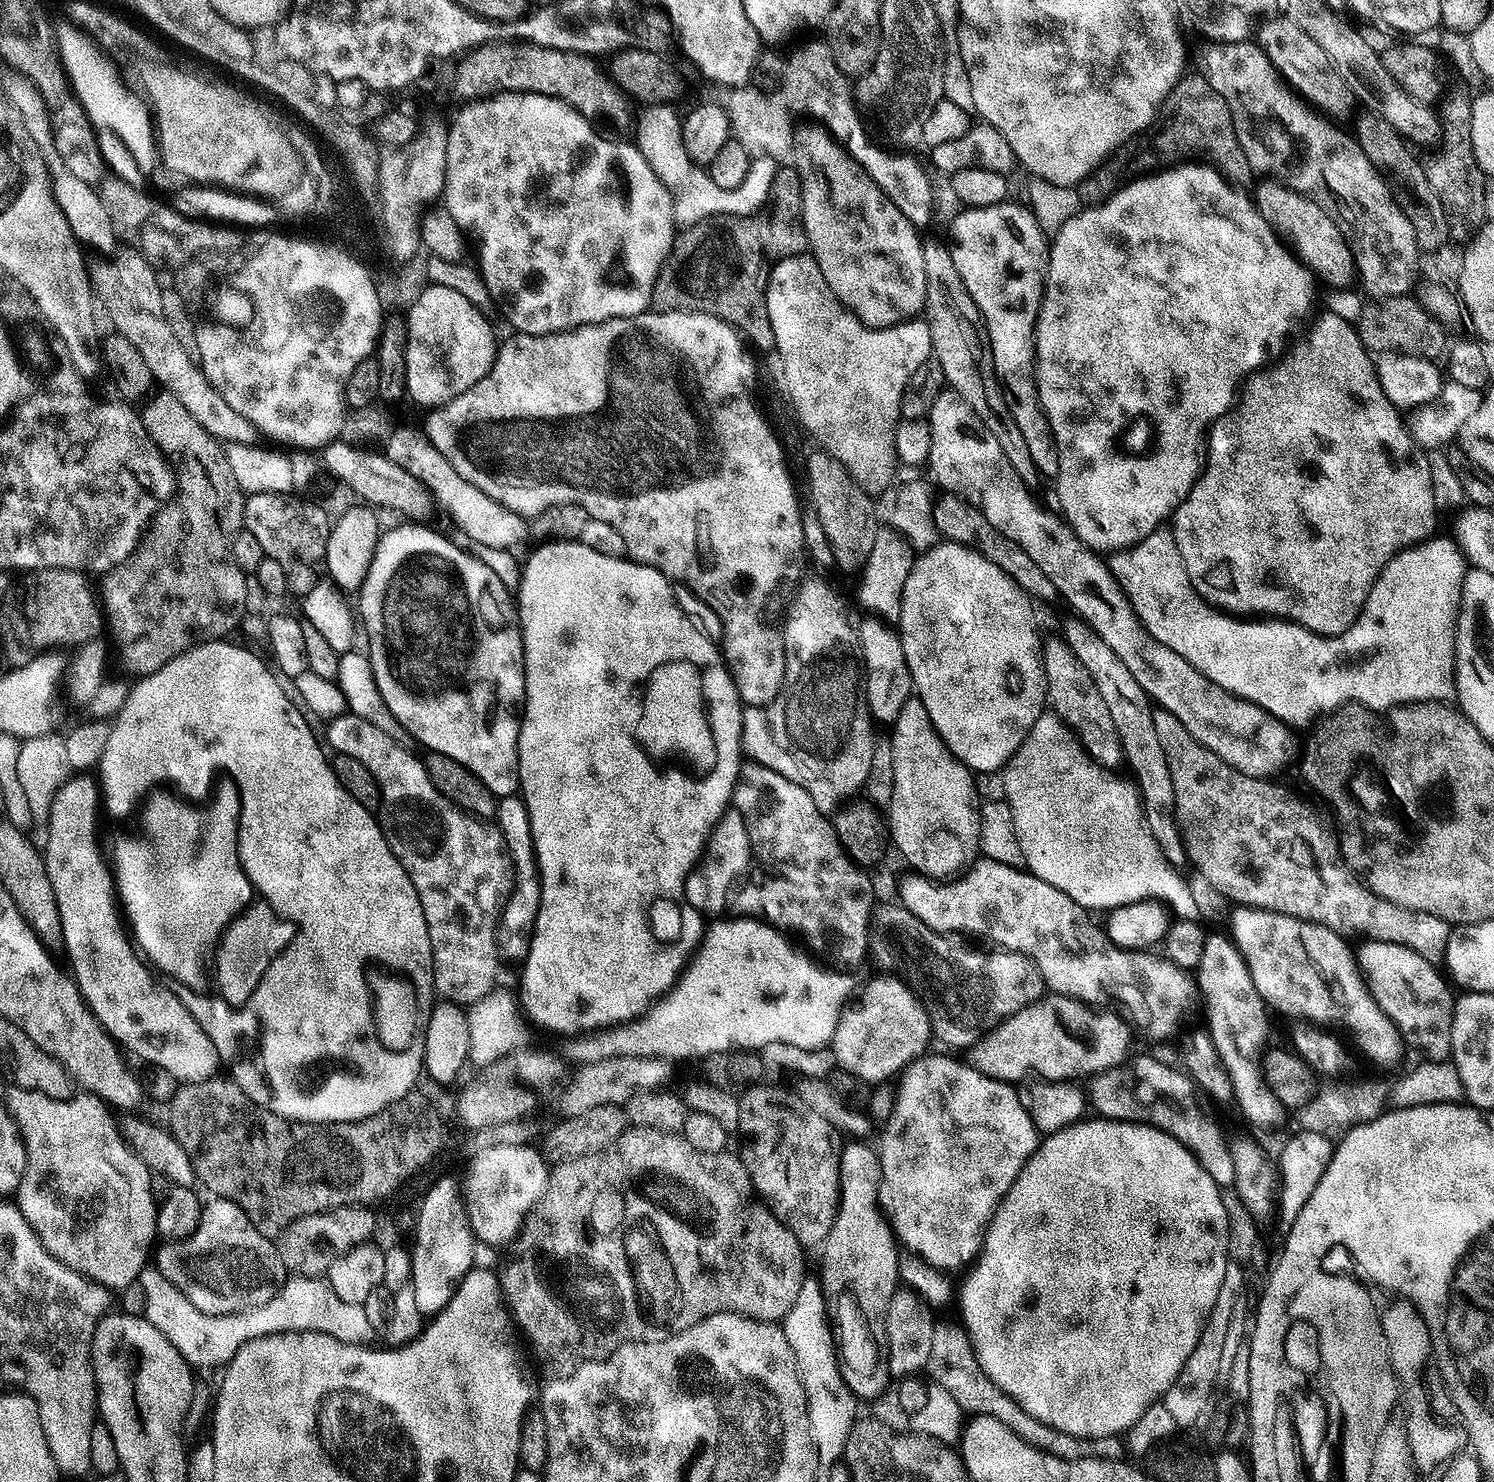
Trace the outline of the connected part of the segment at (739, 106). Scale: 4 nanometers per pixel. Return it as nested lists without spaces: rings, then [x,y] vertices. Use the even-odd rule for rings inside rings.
[[[711,83],[708,86],[705,99],[718,105],[728,118],[729,129],[734,142],[742,147],[752,158],[774,157],[782,160],[782,157],[791,157],[794,152],[791,144],[794,136],[794,123],[788,108],[781,101],[769,101],[767,96],[753,86],[732,87],[722,83]]]

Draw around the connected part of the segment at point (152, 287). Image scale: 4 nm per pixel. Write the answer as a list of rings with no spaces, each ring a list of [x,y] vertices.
[[[135,247],[122,248],[90,264],[90,279],[95,295],[103,311],[104,308],[108,311],[116,327],[113,329],[141,352],[146,366],[150,366],[153,381],[161,389],[172,392],[174,398],[178,398],[178,402],[182,402],[182,406],[186,406],[186,410],[190,410],[190,414],[202,422],[202,426],[214,439],[228,444],[256,444],[258,433],[253,424],[246,422],[238,410],[226,406],[226,398],[214,390],[193,353],[187,352],[182,342],[178,342],[162,310],[162,284],[156,281],[157,269]]]

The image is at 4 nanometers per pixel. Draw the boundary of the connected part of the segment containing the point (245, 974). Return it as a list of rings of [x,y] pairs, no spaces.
[[[254,908],[240,910],[234,922],[236,924],[230,929],[232,940],[225,939],[222,944],[224,973],[220,980],[224,985],[220,992],[218,988],[218,996],[226,1002],[228,1012],[244,1012],[244,1008],[252,1004],[252,996],[260,992],[260,984],[264,984],[268,972],[272,972],[272,964],[282,959],[284,952],[288,952],[288,948],[300,940],[299,921],[291,920],[285,913],[274,914],[272,908]]]

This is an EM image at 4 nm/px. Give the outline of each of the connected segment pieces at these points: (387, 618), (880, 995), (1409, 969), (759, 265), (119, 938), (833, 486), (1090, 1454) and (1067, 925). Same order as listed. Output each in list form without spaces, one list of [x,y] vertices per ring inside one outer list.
[[[400,522],[400,523],[404,523],[404,524],[400,524],[400,525],[398,525],[398,526],[397,526],[397,528],[392,528],[392,529],[390,529],[390,530],[389,530],[389,532],[388,532],[388,529],[387,529],[387,531],[385,531],[385,532],[384,532],[384,533],[383,533],[383,535],[381,535],[381,537],[380,537],[380,541],[379,541],[379,542],[378,542],[378,543],[376,543],[376,549],[375,549],[375,550],[374,550],[374,558],[373,558],[373,559],[372,559],[372,561],[371,561],[371,562],[370,562],[370,570],[369,570],[369,571],[368,571],[368,574],[367,574],[367,576],[366,576],[366,578],[365,578],[365,579],[364,579],[364,585],[363,585],[363,586],[362,586],[362,587],[361,587],[361,588],[359,588],[359,589],[358,589],[358,597],[359,597],[359,596],[360,596],[360,608],[359,608],[359,604],[358,604],[358,620],[359,620],[359,623],[360,623],[360,624],[361,624],[361,625],[362,625],[362,632],[363,632],[363,635],[364,635],[364,632],[365,632],[365,634],[366,634],[366,635],[368,635],[368,648],[367,648],[367,647],[366,647],[366,655],[367,655],[367,658],[368,658],[368,661],[369,661],[369,662],[370,662],[370,666],[371,666],[371,667],[372,667],[372,669],[373,669],[373,670],[374,670],[374,678],[375,678],[375,679],[376,679],[376,681],[377,681],[377,682],[378,682],[378,690],[379,690],[379,691],[380,691],[380,693],[381,693],[381,694],[382,694],[382,698],[383,698],[383,699],[384,699],[384,701],[385,701],[385,702],[386,702],[386,706],[390,706],[390,714],[394,714],[394,718],[398,718],[398,722],[399,722],[399,723],[400,723],[400,726],[401,726],[401,729],[404,729],[404,730],[406,730],[406,732],[407,732],[407,728],[408,728],[408,732],[409,732],[409,734],[410,734],[410,735],[412,735],[412,736],[413,736],[413,738],[414,738],[414,739],[416,739],[416,740],[417,740],[417,742],[418,742],[418,743],[420,743],[420,744],[421,744],[421,746],[422,746],[422,747],[424,747],[424,750],[427,750],[427,751],[428,751],[428,752],[437,752],[437,753],[438,753],[438,754],[446,754],[446,755],[448,755],[448,757],[450,757],[450,758],[454,758],[454,762],[462,762],[462,766],[466,766],[466,770],[470,770],[470,771],[471,771],[471,772],[472,772],[472,773],[474,773],[474,774],[475,774],[475,776],[476,776],[476,777],[478,777],[478,778],[479,778],[479,779],[480,779],[480,781],[482,781],[482,782],[483,782],[483,783],[484,783],[484,785],[485,785],[485,786],[487,786],[487,787],[488,787],[488,788],[489,788],[489,790],[491,790],[491,791],[492,791],[492,792],[493,792],[493,794],[494,794],[494,795],[496,795],[496,796],[497,796],[497,797],[498,797],[498,798],[499,798],[499,797],[501,797],[501,796],[515,796],[515,795],[517,795],[517,792],[518,792],[518,789],[519,789],[519,787],[520,787],[520,775],[519,775],[519,774],[518,774],[518,738],[519,738],[519,737],[520,737],[520,716],[519,716],[519,715],[518,715],[518,713],[519,713],[519,712],[520,712],[520,711],[521,711],[521,708],[522,708],[522,705],[523,705],[523,703],[524,703],[524,639],[523,639],[523,638],[522,638],[522,634],[521,634],[521,633],[520,633],[520,614],[519,614],[519,611],[518,611],[518,608],[517,608],[517,605],[516,605],[516,604],[515,604],[515,603],[514,603],[514,596],[513,596],[513,593],[512,593],[512,592],[511,592],[511,591],[510,591],[510,589],[508,589],[508,588],[507,588],[507,587],[506,587],[506,586],[502,586],[502,581],[500,581],[500,580],[499,580],[499,578],[498,578],[498,574],[494,574],[494,570],[490,570],[490,566],[482,566],[482,562],[478,562],[478,558],[474,558],[474,557],[473,557],[473,556],[471,556],[471,554],[469,554],[469,552],[464,552],[464,551],[463,551],[463,550],[462,550],[462,549],[460,549],[460,547],[459,547],[459,546],[457,546],[457,545],[456,545],[456,543],[455,543],[455,542],[453,542],[453,540],[452,540],[452,539],[451,539],[451,538],[449,538],[449,537],[448,537],[448,536],[447,536],[447,535],[445,535],[445,536],[443,536],[443,534],[442,534],[442,533],[440,533],[440,532],[435,532],[435,530],[434,530],[434,529],[432,529],[432,528],[424,528],[424,527],[428,527],[428,526],[425,526],[425,525],[424,525],[424,524],[423,524],[423,523],[420,523],[420,522]]]
[[[890,974],[877,977],[864,989],[861,987],[851,1003],[840,1011],[830,1045],[836,1064],[869,1086],[891,1081],[916,1057],[925,1055],[927,1048],[924,1047],[932,1036],[927,1011],[907,984]]]
[[[1372,940],[1361,945],[1360,952],[1358,948],[1358,963],[1364,983],[1386,1018],[1394,1022],[1401,1041],[1409,1049],[1417,1048],[1429,1061],[1447,1061],[1452,1054],[1450,1026],[1454,996],[1448,993],[1449,985],[1445,977],[1436,973],[1433,964],[1396,944]]]
[[[777,167],[772,189],[766,194],[766,203],[759,210],[742,216],[717,214],[689,224],[675,233],[672,249],[668,251],[668,257],[664,259],[654,282],[651,307],[658,312],[701,312],[716,316],[741,333],[751,347],[753,344],[758,351],[771,353],[776,343],[774,326],[770,326],[772,312],[768,308],[770,277],[774,266],[787,261],[784,260],[787,256],[796,256],[800,251],[803,253],[807,247],[808,235],[800,222],[800,176],[795,167]]]
[[[73,775],[64,783],[52,803],[50,818],[46,825],[48,841],[42,844],[46,874],[50,874],[50,886],[54,886],[54,898],[58,898],[58,914],[62,914],[63,949],[72,958],[71,971],[74,973],[76,985],[80,987],[80,992],[87,1000],[92,1013],[99,1018],[105,1032],[116,1041],[117,1045],[125,1049],[128,1047],[132,1052],[140,1051],[148,1059],[149,1065],[158,1064],[168,1070],[176,1081],[193,1084],[208,1080],[217,1075],[221,1067],[220,1055],[218,1050],[214,1050],[214,1042],[206,1038],[206,1030],[198,1026],[194,1014],[190,1014],[190,1010],[182,1006],[182,1002],[173,994],[171,987],[157,979],[153,969],[141,959],[126,931],[126,924],[118,907],[114,872],[105,853],[104,856],[100,853],[100,844],[96,841],[96,811],[99,808],[101,811],[102,796],[98,791],[97,781],[93,777],[91,780],[88,776]]]
[[[815,450],[804,464],[808,475],[808,492],[812,495],[811,507],[822,522],[822,530],[833,551],[835,567],[844,572],[859,573],[866,558],[870,558],[870,549],[874,547],[874,534],[878,527],[878,508],[873,497],[864,492],[850,478],[844,467],[829,452]]]
[[[941,1321],[936,1324],[931,1357],[925,1371],[933,1383],[942,1386],[944,1390],[953,1395],[959,1408],[967,1415],[994,1417],[995,1420],[1002,1421],[1008,1429],[1014,1430],[1024,1441],[1032,1444],[1035,1448],[1042,1449],[1044,1453],[1054,1454],[1055,1457],[1063,1460],[1117,1460],[1123,1457],[1123,1441],[1117,1436],[1084,1440],[1066,1434],[1064,1431],[1054,1430],[1046,1426],[1045,1423],[1038,1422],[1033,1416],[1026,1414],[1008,1394],[997,1387],[994,1381],[984,1373],[973,1352],[968,1334],[959,1323],[952,1324]]]
[[[976,858],[967,871],[947,882],[937,882],[919,874],[907,875],[900,880],[899,903],[927,928],[941,934],[965,932],[968,936],[981,936],[992,943],[989,945],[999,946],[1003,951],[1029,956],[1038,966],[1049,993],[1068,996],[1096,1010],[1115,1010],[1148,1040],[1170,1039],[1192,1008],[1194,980],[1185,969],[1172,964],[1163,955],[1151,956],[1151,951],[1132,951],[1112,943],[1105,929],[1088,917],[1091,916],[1089,909],[1078,906],[1074,898],[1056,890],[1050,882],[1042,882],[1042,878],[1033,876],[1023,867]]]

